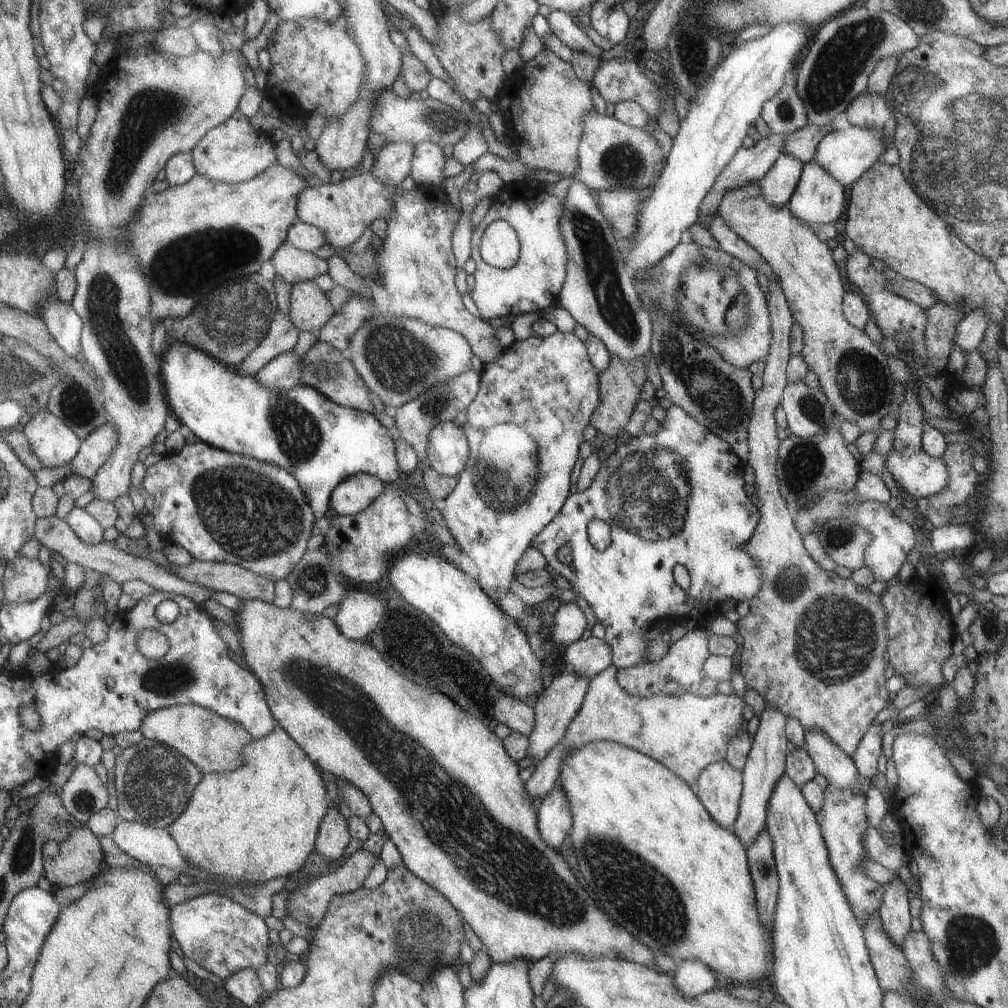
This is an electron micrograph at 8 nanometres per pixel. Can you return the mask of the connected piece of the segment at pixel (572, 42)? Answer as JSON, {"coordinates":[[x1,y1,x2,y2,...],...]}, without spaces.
{"coordinates":[[554,9,548,14,546,20,549,22,551,32,567,47,570,47,573,51,589,52,600,57,603,50,594,44,590,37,586,35,584,29,582,30,574,23,574,20,566,11]]}

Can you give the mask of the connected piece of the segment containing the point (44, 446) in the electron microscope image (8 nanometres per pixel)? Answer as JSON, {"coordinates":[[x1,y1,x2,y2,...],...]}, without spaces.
{"coordinates":[[50,410,35,414,23,429,30,437,36,454,50,468,73,461,84,441,62,418]]}

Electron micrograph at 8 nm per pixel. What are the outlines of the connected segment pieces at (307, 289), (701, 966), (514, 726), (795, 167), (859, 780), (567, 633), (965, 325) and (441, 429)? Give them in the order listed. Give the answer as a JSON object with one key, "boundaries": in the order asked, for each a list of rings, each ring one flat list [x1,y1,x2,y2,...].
{"boundaries":[[[302,281,291,285,289,315,295,328,318,334,334,316,336,310,326,292,314,281]],[[698,959,679,960,674,983,687,997,704,994,717,986,715,972]],[[502,694,494,702,494,716,499,723,527,737,535,727,535,708,528,706,514,695]],[[782,153,758,182,765,201,777,207,788,203,798,186,803,166,798,157]],[[806,729,808,754,815,761,817,770,828,779,829,785,839,789,868,790,870,779,865,779,855,765,851,755,847,755,824,731]],[[576,601,561,602,553,617,555,624,552,627,552,640,564,646,581,639,588,626,586,615]],[[980,307,971,310,958,323,954,342,966,354,978,350,985,339,985,332,989,325,989,318,985,317,985,308]],[[454,421,438,423,427,440,428,466,447,477,456,477,470,460,470,446,463,426]]]}

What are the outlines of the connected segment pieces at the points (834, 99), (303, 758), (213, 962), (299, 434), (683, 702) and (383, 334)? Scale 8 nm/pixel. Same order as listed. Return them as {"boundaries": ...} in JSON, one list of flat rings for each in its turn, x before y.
{"boundaries":[[[863,3,852,6,844,12,835,15,830,22,826,22,814,44,810,46,802,61,799,63,797,86,800,98,805,104,808,124,825,127,832,124,838,114,844,112,850,103,867,90,868,78,875,71,875,66,882,57,894,56,898,58,906,51,911,51,919,45,920,36,904,19,896,17,888,11,877,12,866,9]],[[277,724,272,734,260,737,259,739,252,739,247,744,243,750,245,758,244,766,228,772,203,774,203,780,199,782,198,787,194,790,194,796,191,797,187,810,178,820,166,828,177,842,181,854,189,860,190,864,208,872,212,878,240,883,248,888,280,876,289,878,292,874,303,868,303,864,311,856,312,850,314,850,314,842,317,841,316,834,319,834,319,826,322,824,323,818,328,814,328,802,326,802,326,788,324,788,324,782,320,778,320,772,316,768,316,763,313,763,308,754,302,752,302,749,303,747,284,730,284,727]],[[206,893,185,900,170,909,170,920,179,952,220,979,248,967,257,971,268,960,268,926,261,916,228,897]],[[178,341,176,344,170,345,163,354,163,375,164,382,167,386,168,402,171,402,172,412,174,417,183,425,186,425,187,431,193,431,198,440,209,443,210,446,220,450,231,451,232,453,243,454,250,458,255,458,264,462,276,462,278,466,284,466,286,470,292,470,292,474,296,474,296,478,300,478,300,486,304,486,304,491,307,495,307,501,312,505,312,510,315,510,316,518,323,517,330,507,330,496,339,486,340,481,346,480,348,477,355,476,358,473,371,474,385,483,392,483,392,480,398,480,398,465,397,447,395,444,395,434,387,427,384,427,373,413,365,413,356,409,351,409,338,403,332,402,327,395,323,395,319,390,308,385,296,385,288,390,271,389,260,382,255,375,243,375,239,373,233,366,227,366,227,363,220,359,214,358,211,354,200,350,198,347]],[[612,664,589,682,582,706,568,725,564,738,554,746,543,761,539,762,527,780,526,790,533,800,535,798,543,799,555,787,559,780,560,765,563,758,572,749,580,748,592,741,614,741,647,754,680,775,680,778,683,778,687,783,697,786,698,777,704,767,725,760,727,757,727,742,739,733,747,732,746,725,748,722,744,720,742,715,745,701,738,697,735,692,729,695,718,693,711,697,701,697,691,692,685,692,681,695,658,693,649,697,635,697,628,694,619,685,618,671,619,668]],[[382,314,364,322,352,337,348,351,351,354,352,362,356,365,356,370,359,370,364,382,368,383,370,392,379,396,384,406,390,410,410,402,425,390,466,372,472,368,474,355,467,338,456,331,432,326,420,319]]]}

